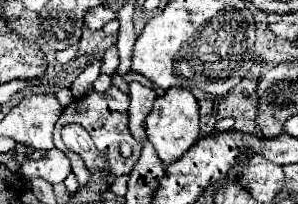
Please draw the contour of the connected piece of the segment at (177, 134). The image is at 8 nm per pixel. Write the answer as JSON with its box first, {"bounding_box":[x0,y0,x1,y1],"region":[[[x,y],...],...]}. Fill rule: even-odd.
{"bounding_box":[145,87,201,165],"region":[[[169,87],[163,95],[159,95],[155,99],[153,109],[145,119],[145,129],[147,129],[147,137],[153,143],[159,159],[165,165],[175,163],[175,159],[181,159],[201,139],[199,103],[197,103],[197,99],[193,97],[193,93],[189,89]]]}

